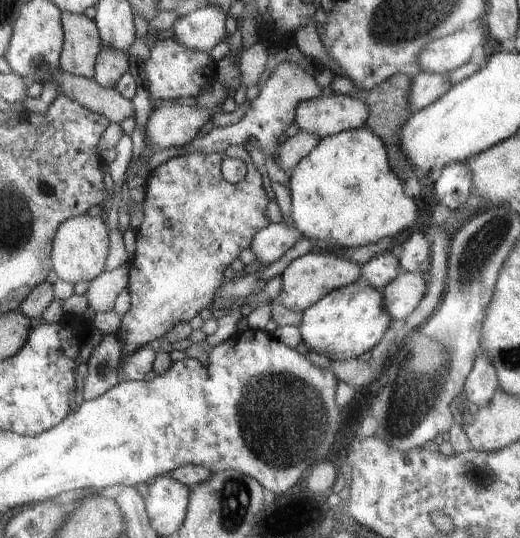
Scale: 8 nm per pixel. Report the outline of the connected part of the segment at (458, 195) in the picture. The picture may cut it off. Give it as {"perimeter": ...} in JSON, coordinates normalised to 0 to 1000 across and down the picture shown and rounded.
{"perimeter":[[[898,297],[856,307],[831,336],[833,368],[863,388],[879,388],[906,368],[908,325]]]}

